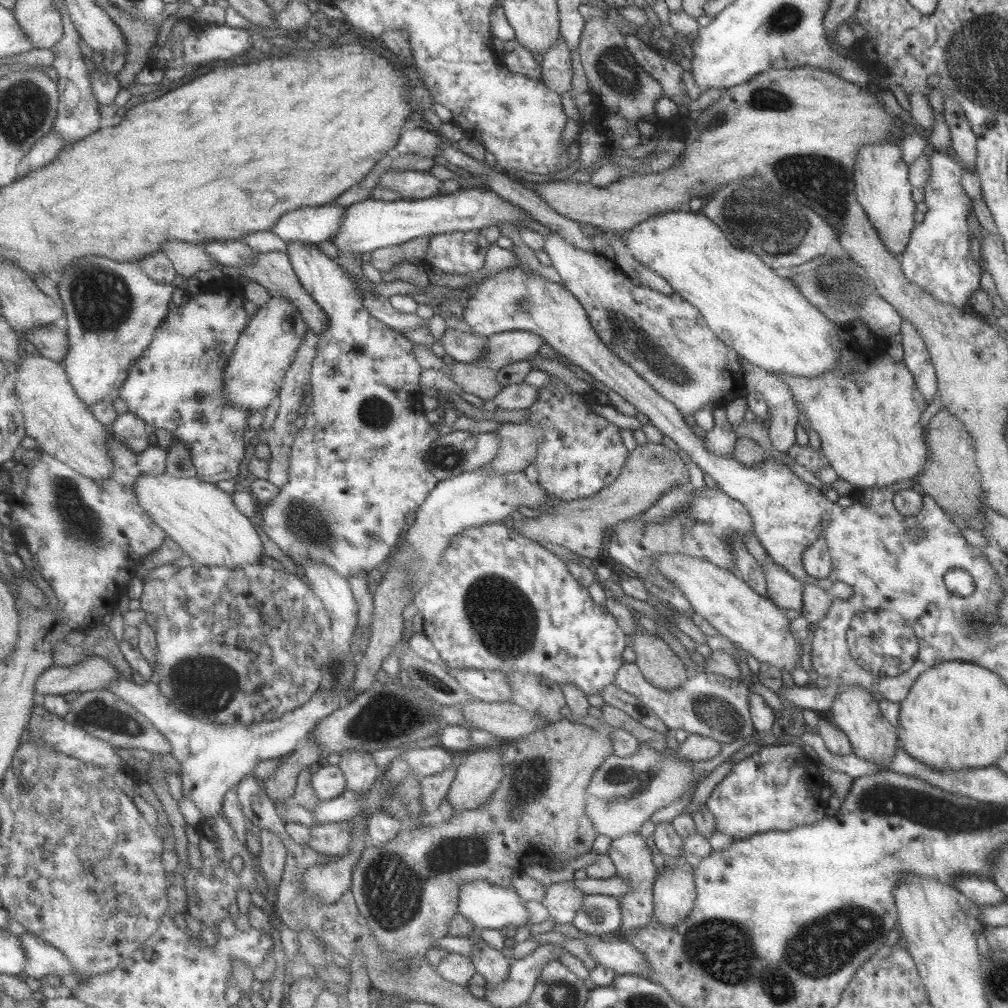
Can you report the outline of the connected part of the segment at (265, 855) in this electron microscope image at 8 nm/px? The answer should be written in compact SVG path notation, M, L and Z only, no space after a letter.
M269 829L261 830L260 840L262 844L260 857L260 870L265 880L279 889L283 881L283 874L286 869L287 848Z

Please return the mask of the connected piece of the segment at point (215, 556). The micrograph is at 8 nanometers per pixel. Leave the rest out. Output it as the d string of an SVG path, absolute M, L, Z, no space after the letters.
M165 472L139 477L135 483L135 494L149 518L153 518L153 522L159 524L168 536L177 540L177 544L195 563L245 567L262 562L264 548L256 524L237 510L232 494L219 485L199 477L177 477Z

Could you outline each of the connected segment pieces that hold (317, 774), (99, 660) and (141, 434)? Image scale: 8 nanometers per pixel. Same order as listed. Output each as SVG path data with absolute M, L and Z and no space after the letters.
M328 764L315 769L311 788L313 788L321 801L331 801L333 798L346 793L348 790L348 781L345 774L341 771L339 764Z
M93 655L73 666L53 665L37 679L37 697L39 700L49 694L86 693L105 689L121 672L109 658Z
M128 410L117 418L112 425L113 434L116 438L120 438L135 452L143 453L150 446L149 431L147 431L147 423L143 418L137 416Z

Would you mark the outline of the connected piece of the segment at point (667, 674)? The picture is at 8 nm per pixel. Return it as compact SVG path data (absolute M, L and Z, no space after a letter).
M636 626L629 635L629 648L635 654L635 664L649 684L669 691L679 687L690 674L681 660L669 649L668 644L653 632Z

